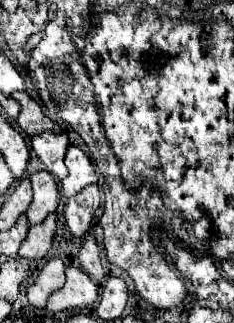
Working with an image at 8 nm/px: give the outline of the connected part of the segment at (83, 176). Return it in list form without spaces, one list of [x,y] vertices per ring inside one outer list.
[[[69,146],[67,156],[65,156],[65,164],[69,168],[69,176],[61,180],[61,192],[69,198],[75,196],[77,192],[81,192],[85,186],[95,184],[97,182],[97,174],[95,168],[89,160],[89,156],[79,148],[79,146]]]

